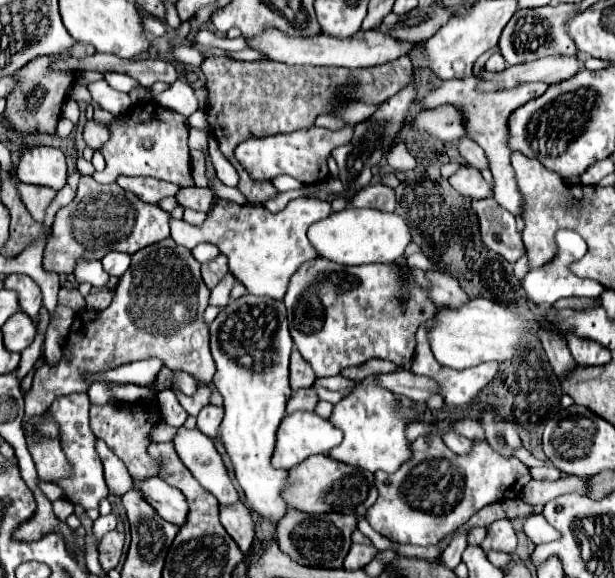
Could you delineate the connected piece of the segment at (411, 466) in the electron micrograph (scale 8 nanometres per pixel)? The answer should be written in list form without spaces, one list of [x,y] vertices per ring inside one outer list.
[[[430,435],[418,437],[410,445],[414,449],[414,457],[410,457],[410,461],[402,463],[396,473],[384,473],[384,471],[374,473],[378,501],[364,515],[366,521],[372,525],[372,529],[398,543],[412,543],[412,545],[428,547],[428,545],[440,543],[448,533],[452,533],[460,525],[464,525],[482,507],[518,497],[518,493],[522,493],[522,489],[532,479],[530,469],[516,457],[504,459],[482,439],[474,439],[472,445],[474,445],[474,449],[470,453],[456,455],[454,451],[450,451],[444,445],[444,441],[440,437],[430,437]]]

